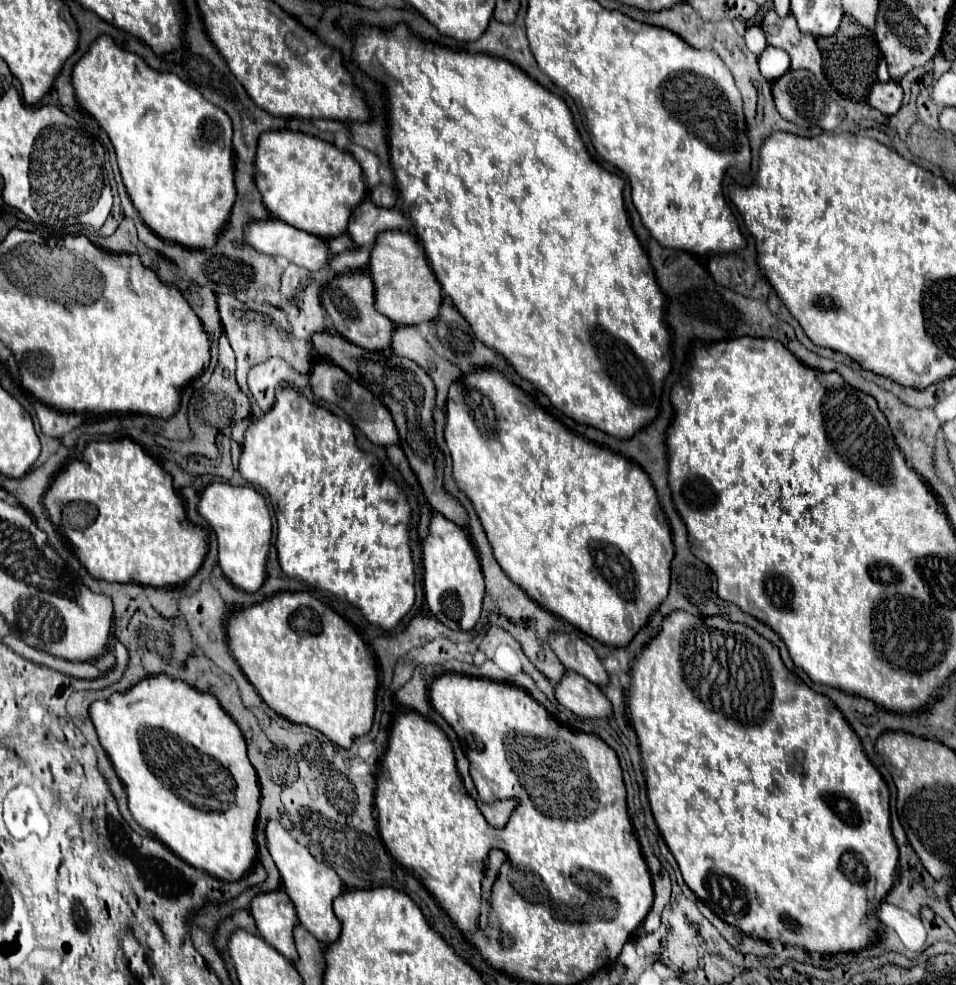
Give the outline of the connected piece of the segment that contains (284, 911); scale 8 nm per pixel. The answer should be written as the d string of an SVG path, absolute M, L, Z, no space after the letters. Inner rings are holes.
M278 889L264 895L260 893L260 897L254 897L250 903L250 913L256 919L258 935L262 935L276 951L294 963L298 959L298 951L292 931L298 923L298 915L286 891Z

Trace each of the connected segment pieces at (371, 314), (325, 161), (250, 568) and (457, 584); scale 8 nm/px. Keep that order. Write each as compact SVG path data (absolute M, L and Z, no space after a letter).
M354 271L354 273L338 275L334 281L330 281L322 289L322 307L330 315L338 333L346 337L348 341L352 341L354 345L370 349L370 351L382 351L390 345L394 323L382 313L376 313L374 281L368 271Z
M266 131L258 139L256 185L272 217L324 239L342 235L352 209L366 193L360 163L336 145L298 131Z
M210 483L198 503L200 515L210 523L218 539L218 563L228 581L248 593L262 587L266 579L266 559L272 537L272 519L264 497L252 487L234 487L230 483Z
M432 515L430 535L422 543L424 593L430 611L452 631L470 631L478 619L484 597L484 577L476 553L462 529L444 517Z

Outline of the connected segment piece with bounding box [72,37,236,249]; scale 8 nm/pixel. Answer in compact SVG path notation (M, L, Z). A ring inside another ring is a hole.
M98 37L90 45L88 53L72 71L72 85L80 105L108 133L116 149L126 191L142 221L162 239L180 243L182 247L212 247L228 223L232 205L236 201L230 117L216 105L210 105L202 93L198 93L198 89L180 81L178 75L158 73L150 69L142 57L138 71L138 55L118 47L110 37Z

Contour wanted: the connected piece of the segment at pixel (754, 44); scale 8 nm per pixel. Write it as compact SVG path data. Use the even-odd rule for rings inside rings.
M748 27L746 29L746 33L744 33L744 39L746 39L746 45L748 45L748 49L754 53L754 55L760 55L764 49L766 49L766 35L764 35L764 31L760 29L760 27Z

